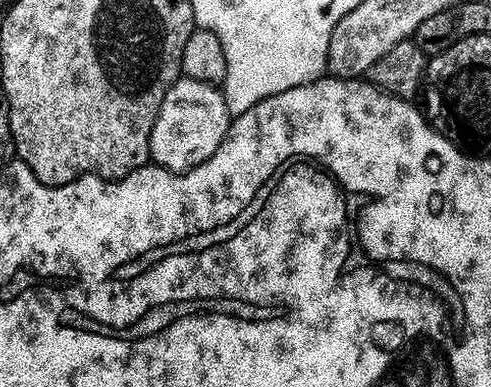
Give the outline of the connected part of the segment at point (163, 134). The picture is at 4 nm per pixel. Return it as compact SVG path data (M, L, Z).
M181 78L169 88L161 100L161 109L152 117L153 129L147 132L147 152L153 155L152 163L168 172L188 172L220 148L229 132L231 117L222 93L212 84L201 80Z

